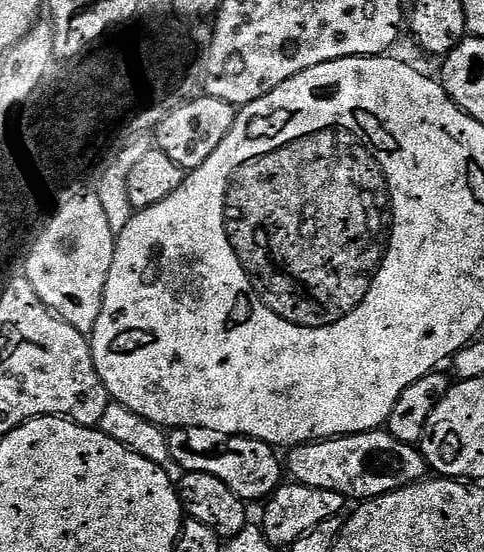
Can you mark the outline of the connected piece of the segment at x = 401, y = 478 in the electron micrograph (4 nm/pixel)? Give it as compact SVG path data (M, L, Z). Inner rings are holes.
M385 430L335 436L332 440L312 440L309 444L293 445L289 452L284 468L291 481L332 490L354 502L375 500L409 484L417 484L428 472L426 460L415 445L400 442Z

